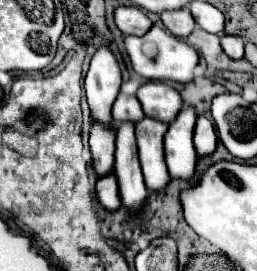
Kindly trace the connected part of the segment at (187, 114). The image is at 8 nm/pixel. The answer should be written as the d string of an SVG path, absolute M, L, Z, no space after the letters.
M185 105L177 119L169 125L165 135L165 159L171 177L189 179L195 171L197 151L193 147L193 127L197 121L197 113L193 107Z

